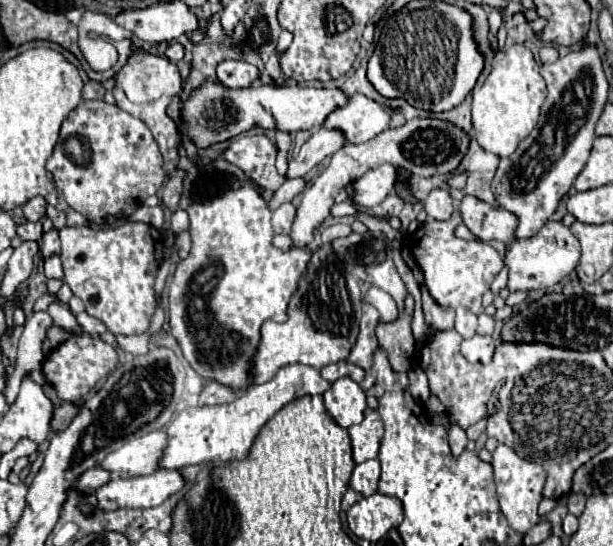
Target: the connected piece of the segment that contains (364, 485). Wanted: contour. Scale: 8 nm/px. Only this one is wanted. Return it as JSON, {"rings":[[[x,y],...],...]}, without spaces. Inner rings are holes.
{"rings":[[[367,460],[355,466],[349,486],[363,496],[371,496],[377,492],[377,480],[379,480],[379,460]]]}

